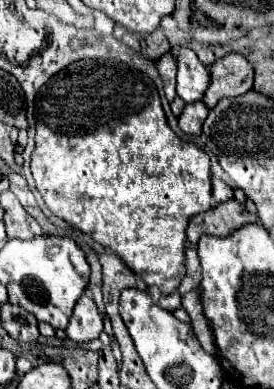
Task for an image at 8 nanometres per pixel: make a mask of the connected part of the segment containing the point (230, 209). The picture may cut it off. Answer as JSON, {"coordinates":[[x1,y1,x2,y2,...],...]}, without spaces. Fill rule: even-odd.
{"coordinates":[[228,200,228,202,218,204,216,208,210,208,204,214,196,214,194,218,190,218,188,228,186,228,186,242,196,244,196,240,202,234,228,236,230,232,238,230,240,226,248,222,256,222,256,214,250,214,236,200]]}

